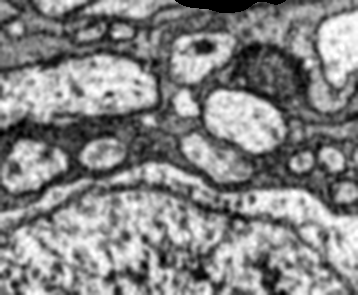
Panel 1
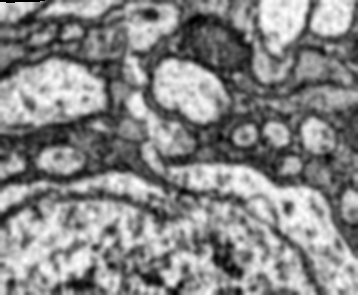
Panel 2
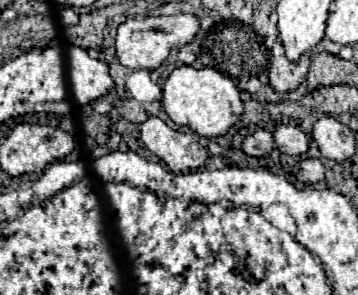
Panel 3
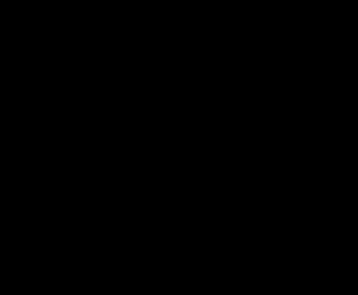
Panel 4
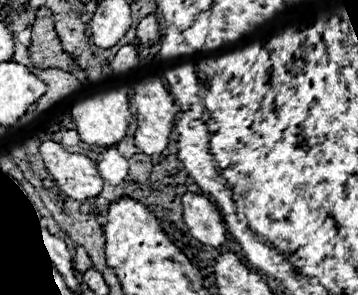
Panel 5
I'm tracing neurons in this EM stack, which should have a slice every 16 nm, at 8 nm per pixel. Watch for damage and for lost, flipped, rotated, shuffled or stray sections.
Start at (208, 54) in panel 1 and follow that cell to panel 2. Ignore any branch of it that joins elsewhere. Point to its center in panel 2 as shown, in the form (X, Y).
(140, 25)

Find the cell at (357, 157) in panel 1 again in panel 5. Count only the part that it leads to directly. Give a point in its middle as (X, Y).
(113, 16)

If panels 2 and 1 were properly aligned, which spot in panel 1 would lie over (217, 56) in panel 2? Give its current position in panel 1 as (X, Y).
(272, 84)

